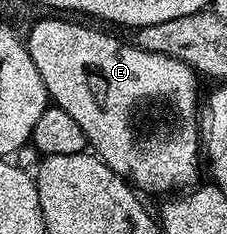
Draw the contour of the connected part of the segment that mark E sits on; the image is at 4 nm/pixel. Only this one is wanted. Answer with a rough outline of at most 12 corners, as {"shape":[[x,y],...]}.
{"shape":[[66,17],[25,45],[136,191],[200,181],[194,70]]}

